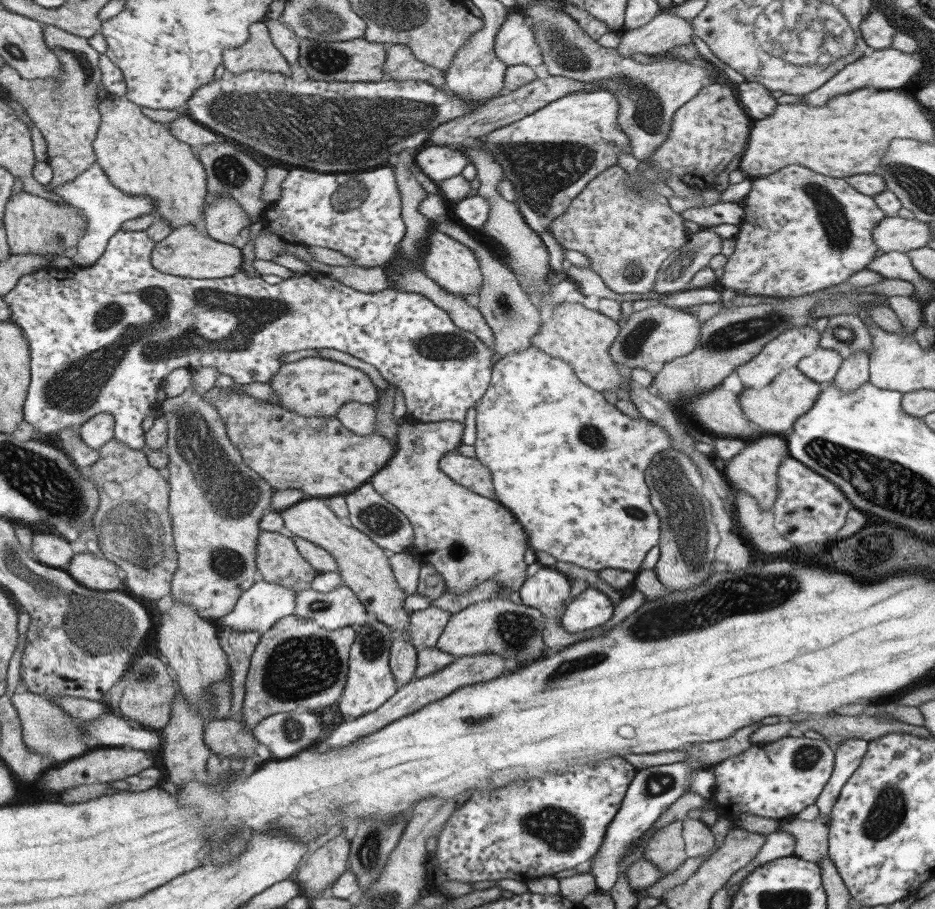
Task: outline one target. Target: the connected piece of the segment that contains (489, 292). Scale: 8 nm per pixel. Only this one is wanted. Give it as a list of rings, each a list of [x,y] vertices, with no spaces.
[[[446,215],[433,220],[433,222],[435,231],[442,232],[449,238],[460,242],[472,250],[477,259],[482,279],[474,305],[493,333],[494,346],[492,351],[503,356],[531,345],[530,338],[537,332],[542,323],[544,312],[540,311],[535,302],[521,290],[516,276],[508,268],[505,268],[497,258],[492,257],[490,251],[481,243],[475,241],[465,230],[452,223]]]

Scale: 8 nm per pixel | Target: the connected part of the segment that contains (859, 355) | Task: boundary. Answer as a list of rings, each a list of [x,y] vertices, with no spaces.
[[[863,350],[852,352],[840,362],[833,383],[842,391],[852,391],[868,380],[868,354]]]

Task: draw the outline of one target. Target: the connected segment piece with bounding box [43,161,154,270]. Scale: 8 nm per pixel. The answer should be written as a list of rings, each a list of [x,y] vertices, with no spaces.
[[[96,161],[87,170],[79,173],[69,182],[53,187],[51,190],[47,188],[47,185],[43,187],[47,191],[60,196],[65,203],[69,203],[72,207],[77,207],[86,218],[84,234],[69,253],[72,262],[69,270],[84,269],[91,266],[105,250],[108,238],[120,230],[123,222],[139,215],[154,212],[154,200],[152,198],[148,198],[148,196],[131,196],[121,192],[107,180]]]

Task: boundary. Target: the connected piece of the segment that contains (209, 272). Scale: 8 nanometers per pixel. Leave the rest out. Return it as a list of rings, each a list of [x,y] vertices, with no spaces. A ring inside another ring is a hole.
[[[185,225],[173,229],[163,240],[158,240],[150,250],[151,266],[165,274],[183,278],[208,279],[225,278],[241,271],[241,251],[232,245],[211,240],[201,227]]]

